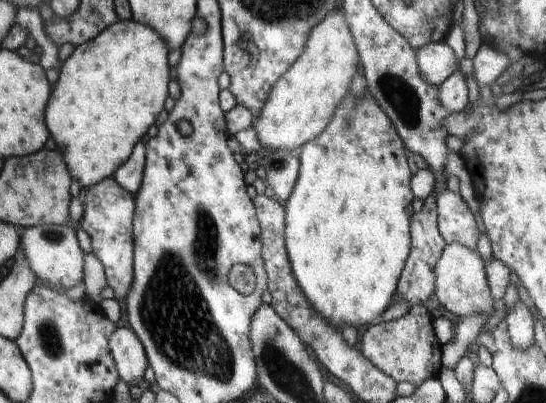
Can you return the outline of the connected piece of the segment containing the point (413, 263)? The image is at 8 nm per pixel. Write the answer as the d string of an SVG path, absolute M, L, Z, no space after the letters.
M435 191L423 202L421 211L412 219L412 255L408 259L408 266L401 274L400 285L397 286L398 294L411 307L422 304L436 291L436 267L447 245L447 241L440 234L439 217L436 215Z

